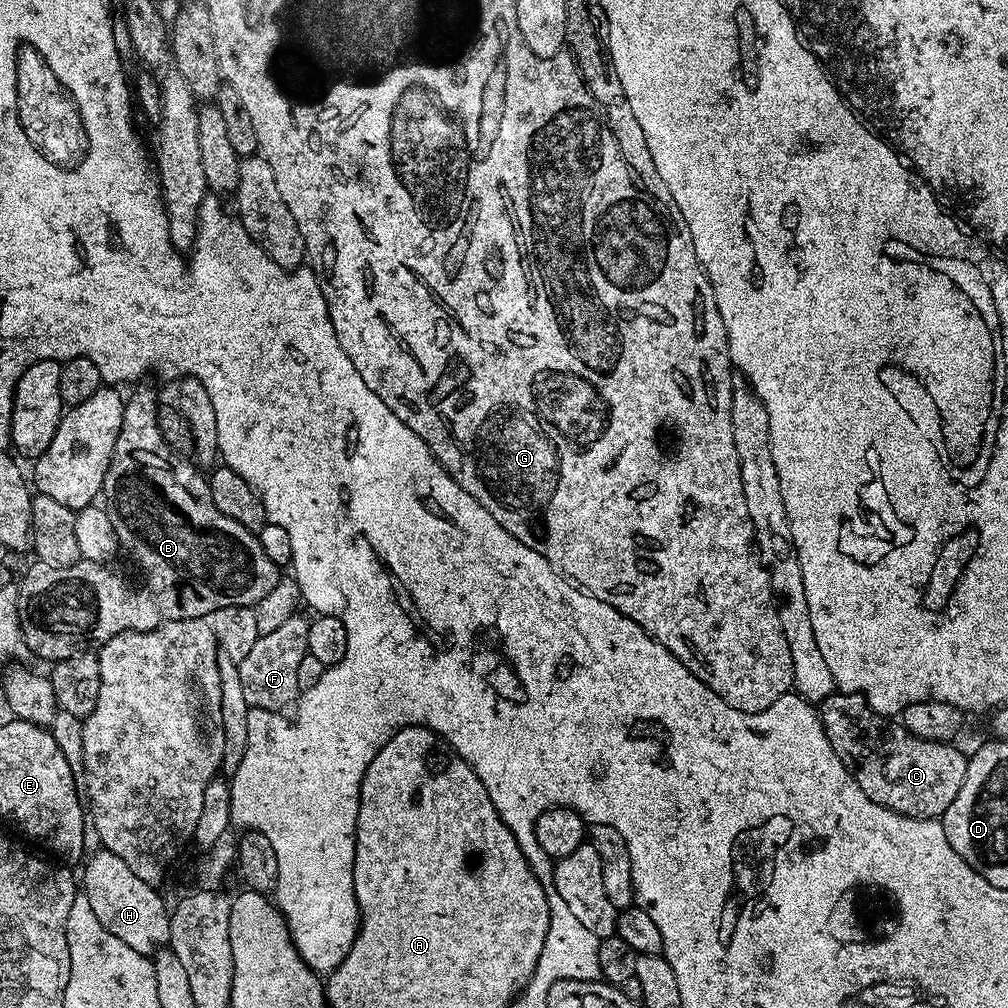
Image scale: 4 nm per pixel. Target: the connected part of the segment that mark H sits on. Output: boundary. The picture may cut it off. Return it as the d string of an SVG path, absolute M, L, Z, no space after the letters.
M107 850L100 854L100 860L92 860L85 866L84 880L82 876L82 894L90 902L94 918L98 918L114 938L122 938L130 950L152 954L165 947L170 934L169 905L164 905L163 898L156 893L157 889L142 882L142 878L122 862L122 858Z

